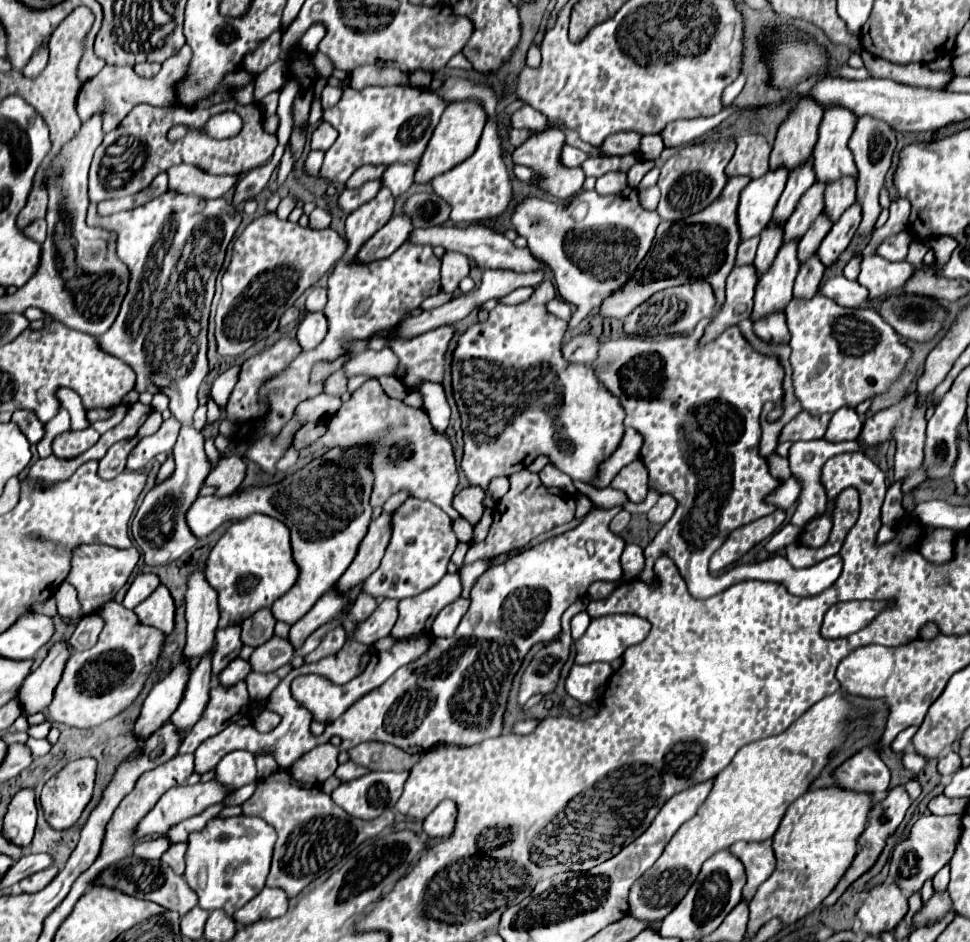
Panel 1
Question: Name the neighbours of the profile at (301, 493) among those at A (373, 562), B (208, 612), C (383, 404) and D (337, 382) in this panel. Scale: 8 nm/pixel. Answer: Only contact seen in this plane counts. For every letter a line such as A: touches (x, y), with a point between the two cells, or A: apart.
A: touches (355, 554)
B: apart
C: touches (371, 464)
D: apart

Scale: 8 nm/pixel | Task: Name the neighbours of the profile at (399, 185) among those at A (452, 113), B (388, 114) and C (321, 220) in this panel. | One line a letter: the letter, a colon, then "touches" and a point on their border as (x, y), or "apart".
A: touches (415, 170)
B: touches (402, 162)
C: apart

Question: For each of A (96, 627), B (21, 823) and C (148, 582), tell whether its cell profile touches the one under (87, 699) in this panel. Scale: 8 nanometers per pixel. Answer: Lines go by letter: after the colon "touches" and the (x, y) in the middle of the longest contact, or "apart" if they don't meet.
A: touches (98, 635)
B: apart
C: touches (126, 607)

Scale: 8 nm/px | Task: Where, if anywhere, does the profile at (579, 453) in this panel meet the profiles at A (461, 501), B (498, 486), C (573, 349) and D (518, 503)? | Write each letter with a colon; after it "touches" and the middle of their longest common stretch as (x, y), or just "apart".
A: touches (483, 493)
B: touches (490, 484)
C: touches (571, 361)
D: touches (518, 471)

